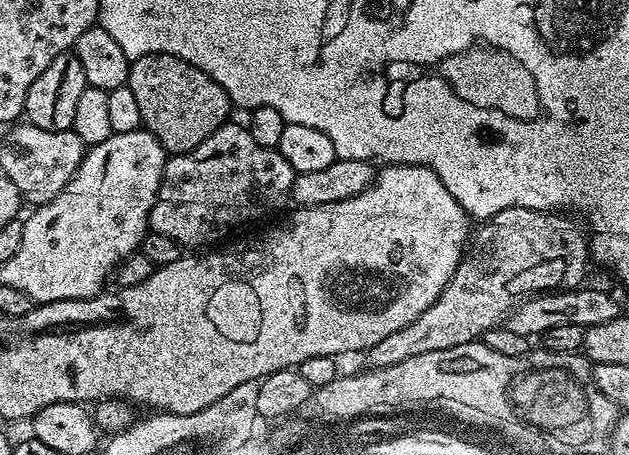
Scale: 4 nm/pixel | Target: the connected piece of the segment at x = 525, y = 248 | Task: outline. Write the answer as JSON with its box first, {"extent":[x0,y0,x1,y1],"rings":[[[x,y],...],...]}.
{"extent":[368,207,591,366],"rings":[[[526,207],[503,209],[503,213],[495,213],[484,220],[478,231],[476,228],[475,238],[462,254],[461,263],[443,293],[439,293],[437,300],[423,309],[411,325],[395,329],[395,333],[369,348],[368,366],[399,365],[399,361],[407,361],[407,357],[467,345],[480,340],[526,297],[560,287],[576,289],[582,286],[584,279],[581,278],[585,275],[585,266],[590,266],[591,256],[586,232],[582,228],[580,231],[576,222],[576,218],[565,213]]]}

